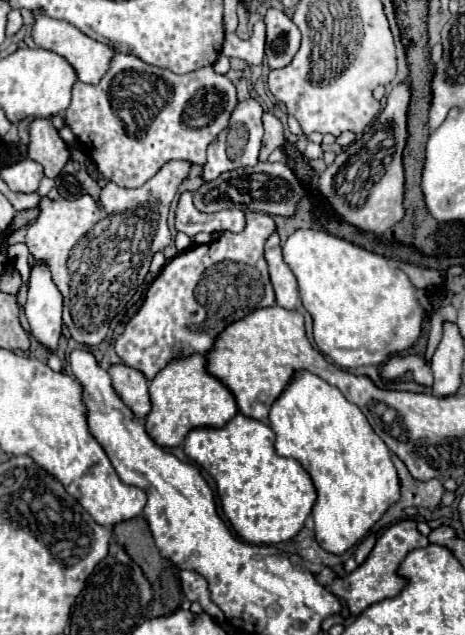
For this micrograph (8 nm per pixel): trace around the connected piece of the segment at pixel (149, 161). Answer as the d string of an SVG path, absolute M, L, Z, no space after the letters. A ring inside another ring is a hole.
M115 53L109 63L109 71L97 85L75 81L73 99L69 109L65 111L65 125L75 133L75 137L79 137L81 143L89 147L91 159L97 163L97 169L105 175L105 179L121 187L141 187L169 161L189 161L193 165L205 165L205 149L221 133L221 129L229 125L229 113L235 109L235 105L235 85L225 75L215 73L211 67L175 75L167 69L147 65L139 57ZM113 105L135 105L135 123L133 115L129 115L127 131L121 121L123 115L119 115Z

